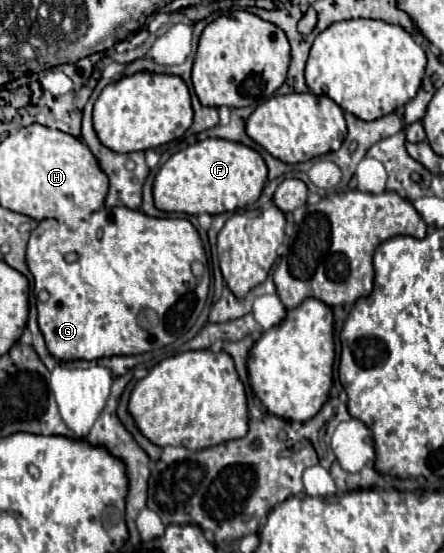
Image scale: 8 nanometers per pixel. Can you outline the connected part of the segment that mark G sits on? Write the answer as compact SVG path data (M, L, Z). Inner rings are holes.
M126 206L100 208L80 232L58 226L50 218L42 220L30 234L26 260L34 276L34 292L48 292L48 300L38 302L38 324L50 354L62 362L128 356L162 348L194 326L210 288L204 244L190 220L152 218L142 210L128 210ZM70 252L78 252L80 258L66 262Z

